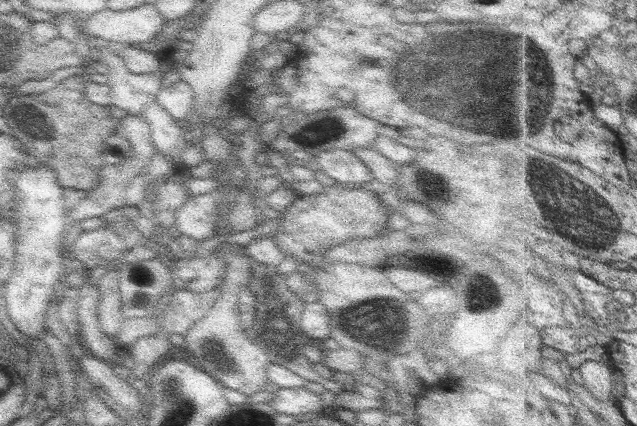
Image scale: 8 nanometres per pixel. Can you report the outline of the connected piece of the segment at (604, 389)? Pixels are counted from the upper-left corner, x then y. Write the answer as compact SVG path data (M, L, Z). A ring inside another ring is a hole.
M591 360L590 362L585 362L580 370L582 371L586 388L589 388L589 391L597 399L598 404L612 404L611 395L618 396L616 388L613 388L615 367Z

